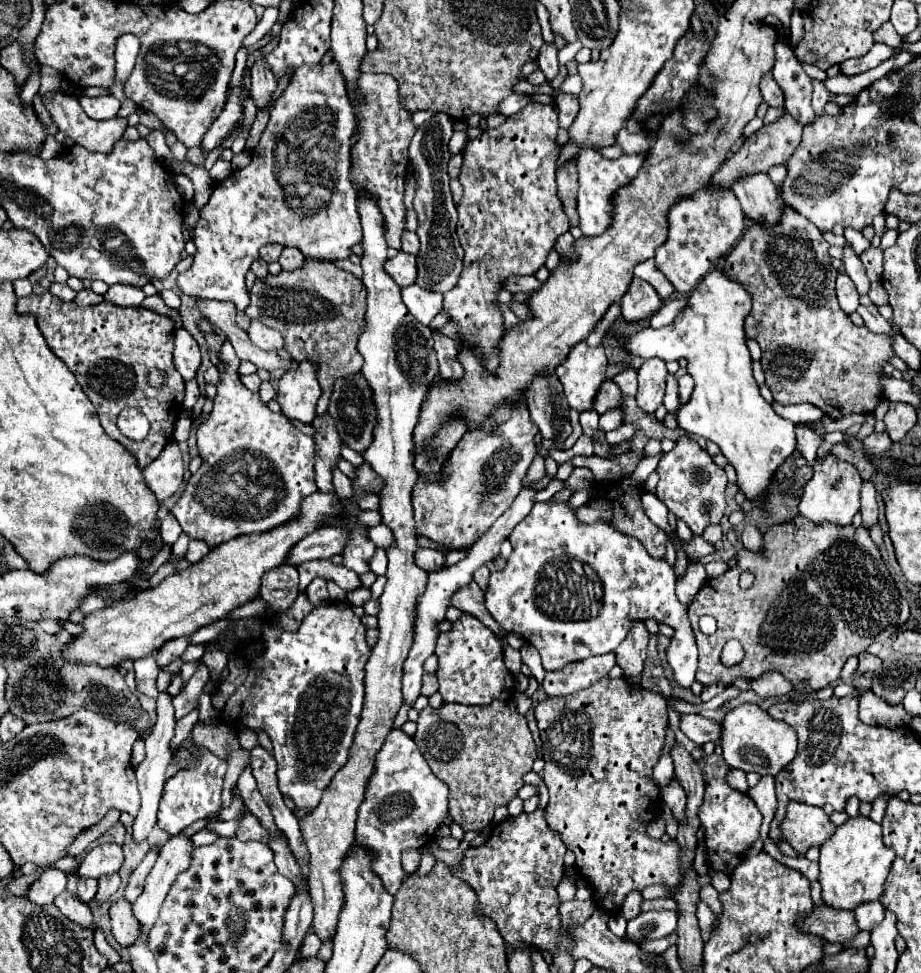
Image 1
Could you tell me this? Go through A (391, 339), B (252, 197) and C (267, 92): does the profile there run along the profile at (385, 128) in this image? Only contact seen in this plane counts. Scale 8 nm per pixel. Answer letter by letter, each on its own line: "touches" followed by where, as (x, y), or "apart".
A: touches (380, 211)
B: touches (351, 165)
C: apart

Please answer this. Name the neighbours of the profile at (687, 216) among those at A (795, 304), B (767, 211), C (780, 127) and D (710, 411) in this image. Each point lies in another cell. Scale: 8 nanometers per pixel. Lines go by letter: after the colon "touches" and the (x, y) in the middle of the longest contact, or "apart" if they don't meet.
A: touches (733, 245)
B: touches (738, 201)
C: touches (720, 185)
D: touches (700, 280)

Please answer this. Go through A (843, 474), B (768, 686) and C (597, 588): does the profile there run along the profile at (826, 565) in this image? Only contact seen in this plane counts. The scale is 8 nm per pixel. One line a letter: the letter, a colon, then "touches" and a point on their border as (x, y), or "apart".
A: touches (824, 522)
B: touches (780, 673)
C: touches (695, 642)

